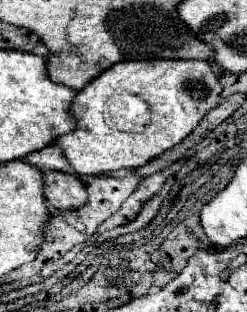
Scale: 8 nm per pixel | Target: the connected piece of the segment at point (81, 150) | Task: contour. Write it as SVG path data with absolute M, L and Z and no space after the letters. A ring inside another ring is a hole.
M143 59L143 61L119 61L99 77L91 79L71 103L71 115L79 123L75 131L55 139L65 159L73 165L77 175L101 175L115 169L133 169L151 161L155 155L177 145L185 139L207 111L217 105L221 93L219 77L207 61L195 59ZM115 87L127 87L135 95L143 95L151 103L151 127L143 135L131 135L125 131L111 131L103 123L103 103Z

